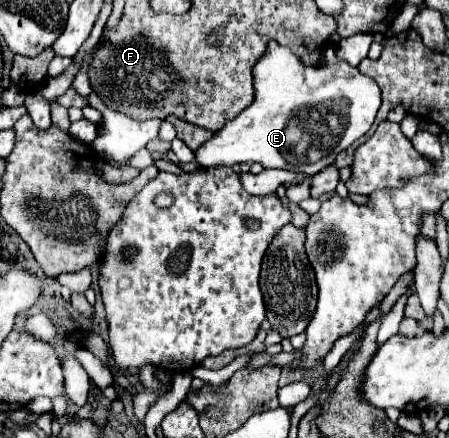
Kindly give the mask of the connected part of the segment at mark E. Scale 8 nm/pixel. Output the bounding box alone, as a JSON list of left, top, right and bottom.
[195,42,381,176]

